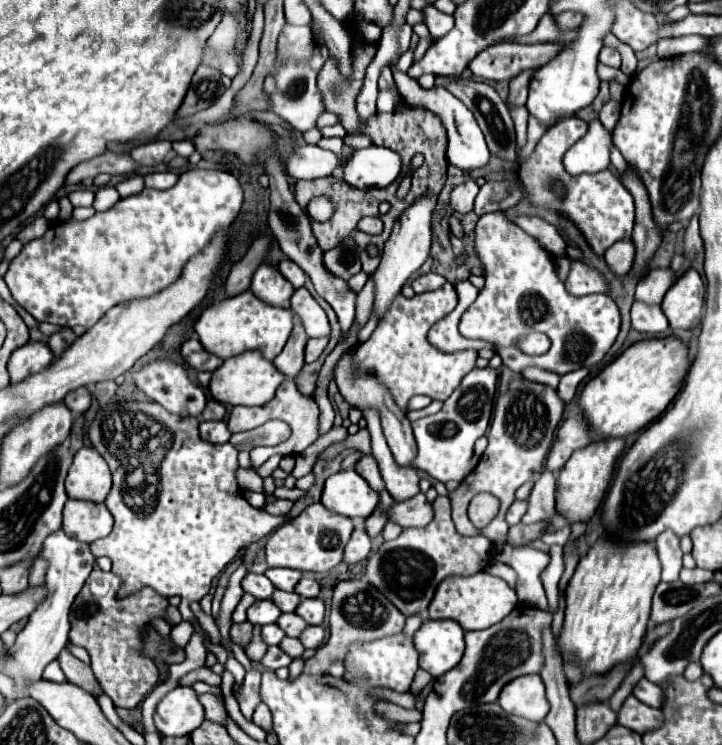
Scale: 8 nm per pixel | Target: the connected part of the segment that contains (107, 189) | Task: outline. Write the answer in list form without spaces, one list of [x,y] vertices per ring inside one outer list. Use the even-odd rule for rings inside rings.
[[[103,186],[103,188],[97,188],[95,192],[95,202],[93,202],[93,208],[95,210],[109,210],[117,200],[119,200],[119,192],[113,188],[113,186]]]

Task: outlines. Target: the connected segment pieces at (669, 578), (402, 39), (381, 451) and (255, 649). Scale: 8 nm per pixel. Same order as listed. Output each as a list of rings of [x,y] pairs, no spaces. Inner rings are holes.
[[[663,532],[661,536],[657,536],[655,540],[655,550],[657,556],[661,560],[663,572],[661,572],[661,580],[663,582],[677,582],[679,580],[679,572],[681,572],[681,548],[679,548],[679,538],[673,536],[673,532]]]
[[[403,24],[403,26],[399,26],[399,30],[397,30],[397,42],[399,42],[399,52],[397,52],[397,56],[401,56],[401,54],[405,54],[407,50],[409,50],[409,40],[411,40],[411,34],[413,34],[413,30],[411,30],[411,26],[409,24]]]
[[[371,408],[369,412],[363,412],[363,418],[367,420],[367,430],[371,432],[371,450],[373,450],[371,454],[379,462],[381,476],[385,480],[389,494],[397,502],[407,500],[409,496],[415,496],[419,492],[419,476],[417,476],[415,468],[397,468],[397,464],[391,456],[391,450],[385,442],[385,436],[383,436],[379,412],[375,408]]]
[[[255,626],[255,628],[253,628],[251,642],[247,644],[247,656],[249,656],[249,660],[259,662],[259,660],[265,656],[267,648],[269,648],[269,646],[267,646],[267,644],[263,642],[263,638],[261,638],[261,626]]]

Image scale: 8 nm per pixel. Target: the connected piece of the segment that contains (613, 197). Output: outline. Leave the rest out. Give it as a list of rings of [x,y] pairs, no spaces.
[[[601,170],[595,174],[579,174],[577,180],[573,180],[573,184],[567,184],[567,194],[563,198],[559,198],[557,192],[529,192],[529,200],[531,204],[565,212],[565,216],[579,226],[589,246],[597,254],[603,254],[617,240],[629,238],[635,222],[633,198],[611,170]]]

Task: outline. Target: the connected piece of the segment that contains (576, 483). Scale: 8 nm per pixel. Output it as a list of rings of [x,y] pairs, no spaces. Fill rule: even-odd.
[[[605,440],[605,442],[593,442],[581,450],[577,450],[567,464],[559,470],[557,476],[557,492],[555,492],[555,500],[557,500],[557,512],[569,522],[569,524],[577,524],[577,522],[587,522],[595,510],[599,508],[611,476],[613,476],[613,468],[615,462],[619,458],[619,454],[625,448],[625,440]]]

